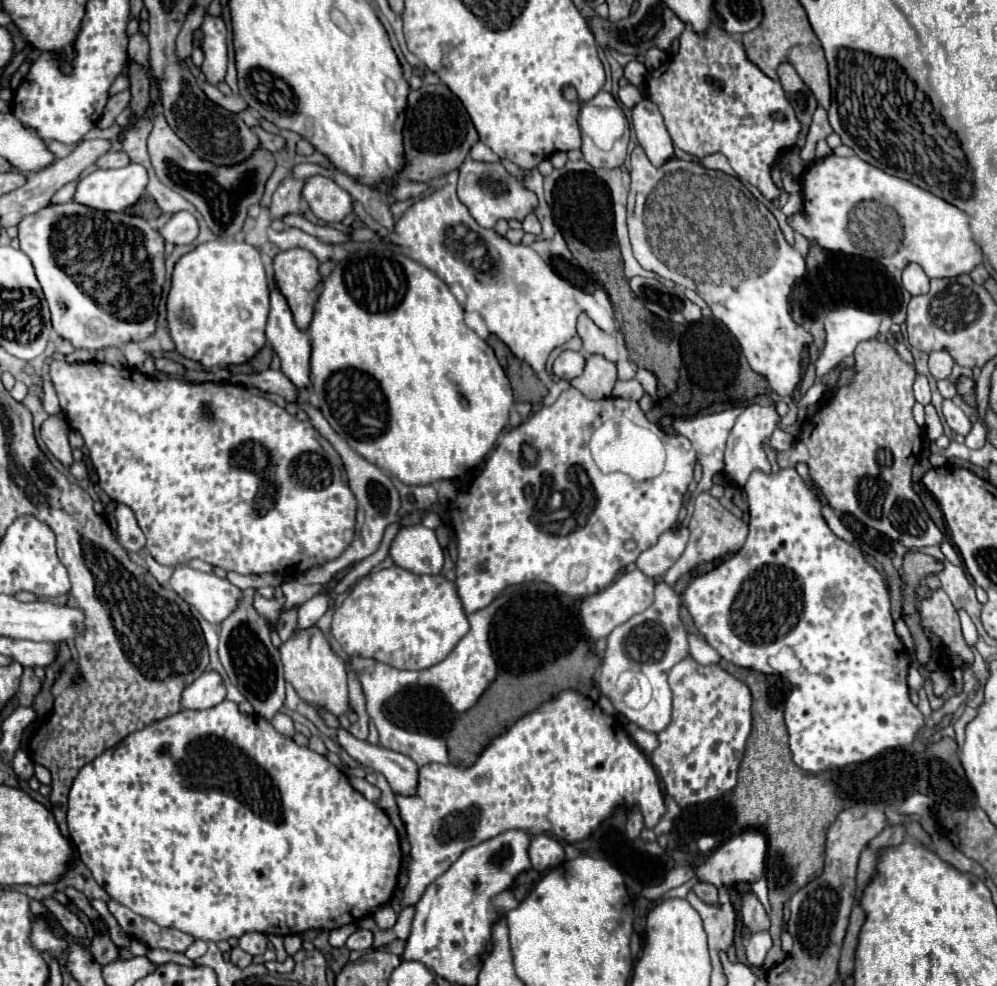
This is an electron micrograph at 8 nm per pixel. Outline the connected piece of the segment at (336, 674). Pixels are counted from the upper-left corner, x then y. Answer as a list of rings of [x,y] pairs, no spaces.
[[[317,627],[305,631],[295,629],[295,635],[287,643],[283,643],[279,651],[285,667],[285,681],[295,687],[297,695],[305,703],[317,709],[325,709],[327,713],[333,713],[337,717],[349,713],[351,707],[349,707],[349,693],[347,693],[345,661],[333,653],[325,635]]]

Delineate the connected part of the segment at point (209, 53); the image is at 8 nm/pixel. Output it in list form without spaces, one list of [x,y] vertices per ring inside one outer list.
[[[207,15],[207,21],[203,21],[203,33],[205,33],[203,37],[205,61],[201,65],[201,71],[205,73],[211,85],[217,85],[225,79],[227,71],[227,43],[223,19]]]

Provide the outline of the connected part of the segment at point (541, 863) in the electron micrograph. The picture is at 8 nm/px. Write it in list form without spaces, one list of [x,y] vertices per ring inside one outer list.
[[[535,835],[529,847],[529,857],[535,871],[545,871],[547,867],[555,867],[563,863],[565,849],[557,839],[549,835]]]

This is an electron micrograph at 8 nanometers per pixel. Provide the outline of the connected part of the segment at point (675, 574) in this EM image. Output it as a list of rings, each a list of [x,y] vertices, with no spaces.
[[[701,493],[697,499],[695,499],[695,511],[693,511],[693,517],[689,521],[689,531],[691,531],[691,539],[685,547],[685,553],[679,557],[679,561],[665,573],[663,581],[667,581],[669,585],[677,583],[677,579],[691,571],[695,565],[699,565],[701,561],[715,561],[727,553],[737,553],[743,543],[745,543],[745,537],[747,537],[747,523],[743,523],[741,519],[737,519],[731,511],[727,511],[719,499],[711,497],[709,493]]]

